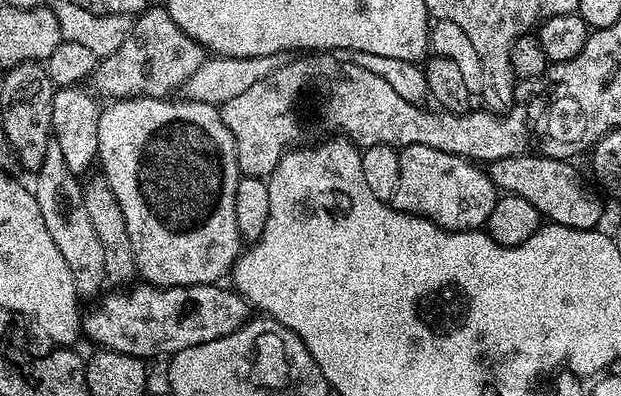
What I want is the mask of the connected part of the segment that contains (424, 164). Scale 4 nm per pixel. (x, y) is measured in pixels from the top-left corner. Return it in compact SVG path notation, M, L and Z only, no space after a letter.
M411 144L399 149L399 153L398 190L394 190L390 201L396 211L408 212L412 216L424 216L447 232L470 232L483 229L487 225L490 210L494 210L498 199L498 189L493 186L492 179L479 163L469 160L466 156L434 150L434 146Z

